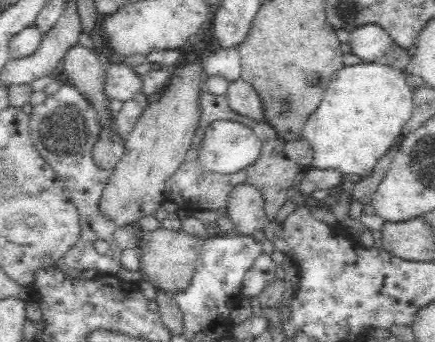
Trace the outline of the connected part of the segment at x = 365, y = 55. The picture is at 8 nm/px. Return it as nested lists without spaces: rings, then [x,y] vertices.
[[[365,25],[354,29],[349,33],[348,41],[351,53],[357,55],[361,62],[375,62],[379,57],[384,57],[394,43],[392,37],[377,25]]]

